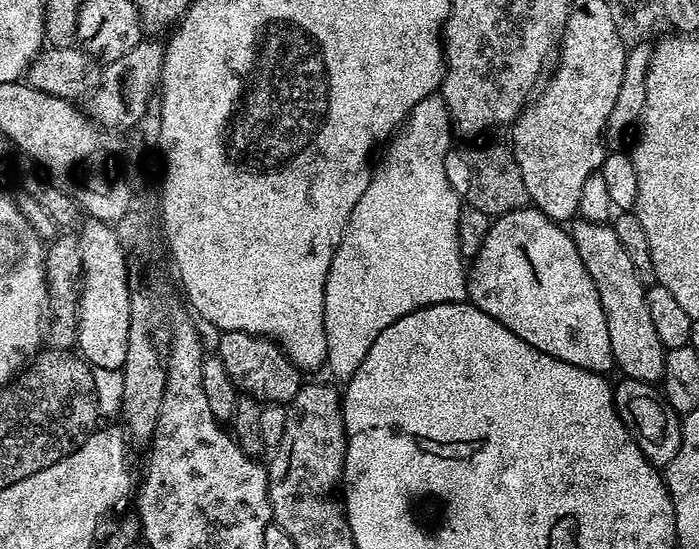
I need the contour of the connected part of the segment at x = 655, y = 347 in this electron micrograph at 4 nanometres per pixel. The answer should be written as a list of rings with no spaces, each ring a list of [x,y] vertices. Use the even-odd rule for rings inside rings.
[[[580,218],[571,225],[570,231],[574,246],[578,246],[578,258],[582,258],[582,266],[586,266],[586,274],[590,274],[594,281],[594,290],[598,290],[606,314],[606,326],[610,330],[612,362],[618,372],[620,368],[619,375],[646,384],[663,381],[666,349],[658,338],[658,330],[654,330],[654,321],[650,319],[646,286],[638,282],[638,270],[634,270],[626,246],[618,242],[615,227],[611,223],[595,224]]]

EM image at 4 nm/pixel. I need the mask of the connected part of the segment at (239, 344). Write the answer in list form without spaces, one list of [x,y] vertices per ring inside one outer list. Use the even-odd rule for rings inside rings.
[[[220,332],[218,355],[226,374],[243,395],[250,396],[265,405],[286,406],[298,394],[302,383],[301,369],[284,353],[284,349],[267,336],[251,336],[248,332]]]

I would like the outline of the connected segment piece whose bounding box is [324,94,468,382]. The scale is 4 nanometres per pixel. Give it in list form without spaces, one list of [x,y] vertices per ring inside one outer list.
[[[433,94],[422,98],[418,106],[408,116],[407,120],[400,125],[398,131],[387,141],[386,149],[388,153],[384,157],[379,157],[378,163],[372,169],[370,186],[366,186],[366,194],[358,198],[358,206],[350,214],[350,222],[342,234],[342,242],[336,247],[334,258],[330,262],[330,270],[326,274],[326,286],[324,287],[324,325],[326,326],[326,354],[328,355],[327,371],[332,371],[333,381],[347,382],[362,366],[362,358],[374,346],[374,338],[386,330],[386,326],[394,326],[398,318],[410,314],[419,308],[434,306],[435,304],[459,304],[468,300],[468,278],[466,275],[466,258],[460,252],[458,246],[458,218],[462,207],[462,196],[452,189],[452,180],[448,177],[448,168],[444,165],[444,159],[448,156],[448,151],[452,148],[452,120],[448,117],[446,102],[438,94]]]

